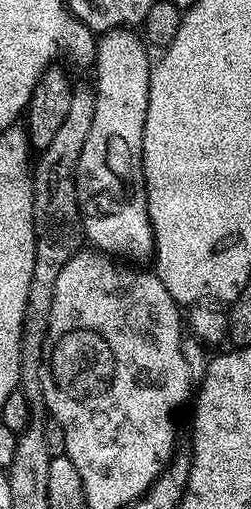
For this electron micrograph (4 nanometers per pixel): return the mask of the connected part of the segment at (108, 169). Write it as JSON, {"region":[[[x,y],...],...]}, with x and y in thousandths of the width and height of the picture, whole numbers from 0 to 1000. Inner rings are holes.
{"region":[[[514,53],[450,57],[434,65],[398,67],[386,84],[378,234],[363,234],[363,257],[347,257],[347,281],[331,281],[331,305],[315,305],[307,322],[307,397],[323,409],[323,448],[375,491],[514,517],[578,517],[610,501],[610,448],[594,436],[578,389],[578,344],[562,338],[602,112],[594,120],[598,98],[582,83],[530,65],[542,63]]]}

